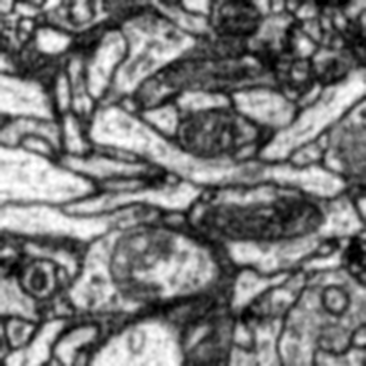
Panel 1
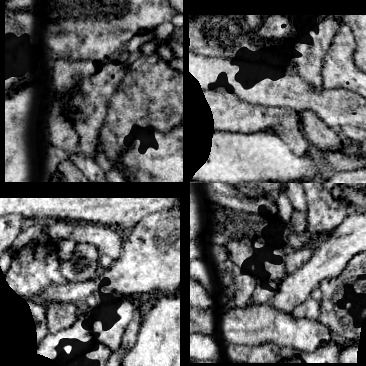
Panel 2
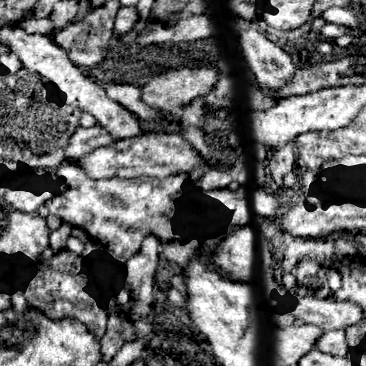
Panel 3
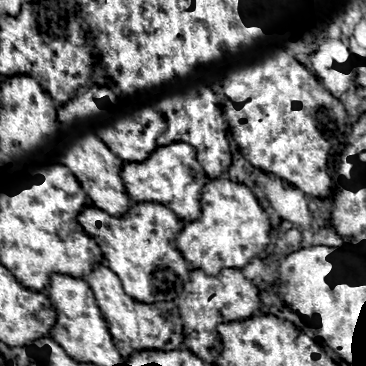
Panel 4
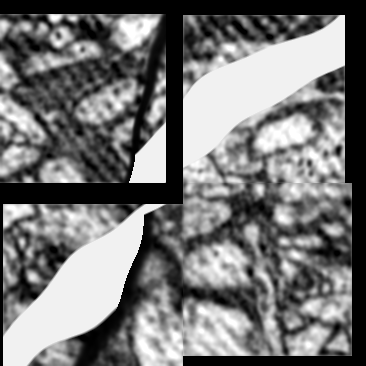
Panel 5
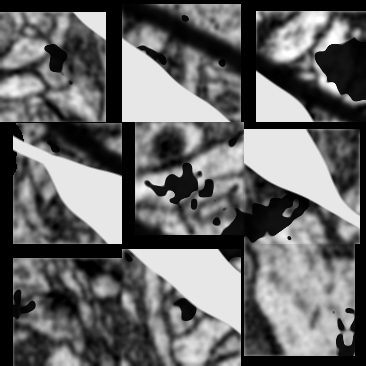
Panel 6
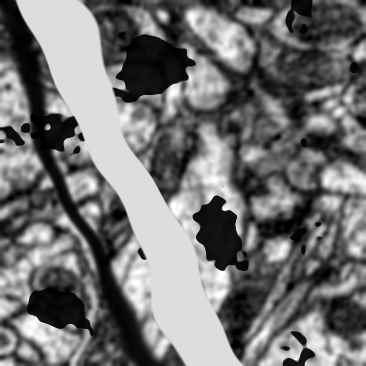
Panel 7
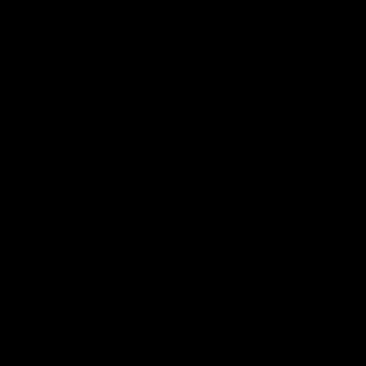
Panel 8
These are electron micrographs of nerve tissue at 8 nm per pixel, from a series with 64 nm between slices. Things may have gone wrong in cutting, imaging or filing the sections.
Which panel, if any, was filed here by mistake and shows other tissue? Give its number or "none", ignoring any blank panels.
4

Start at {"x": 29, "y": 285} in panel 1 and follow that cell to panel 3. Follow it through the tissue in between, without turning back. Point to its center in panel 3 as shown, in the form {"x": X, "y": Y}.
{"x": 311, "y": 277}

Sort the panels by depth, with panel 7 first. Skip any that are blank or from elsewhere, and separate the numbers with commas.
7, 6, 5, 3, 2, 1

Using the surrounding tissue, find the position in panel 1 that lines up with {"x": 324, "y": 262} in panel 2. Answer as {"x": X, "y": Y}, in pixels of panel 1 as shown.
{"x": 329, "y": 109}

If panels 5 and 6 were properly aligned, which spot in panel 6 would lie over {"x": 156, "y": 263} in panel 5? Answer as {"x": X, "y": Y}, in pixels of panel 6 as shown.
{"x": 298, "y": 227}

